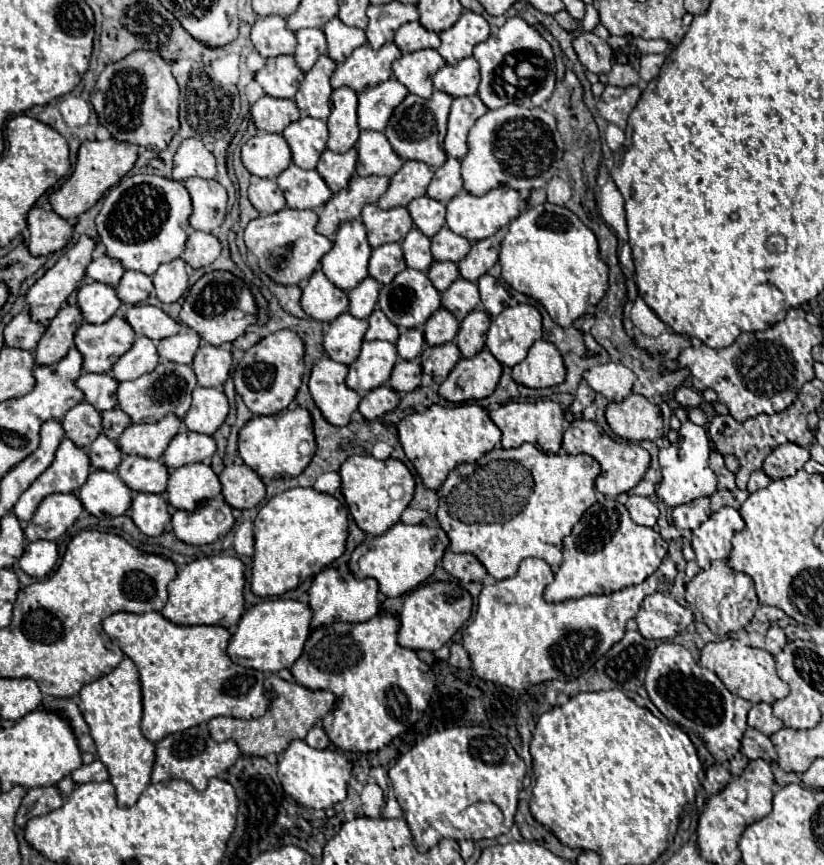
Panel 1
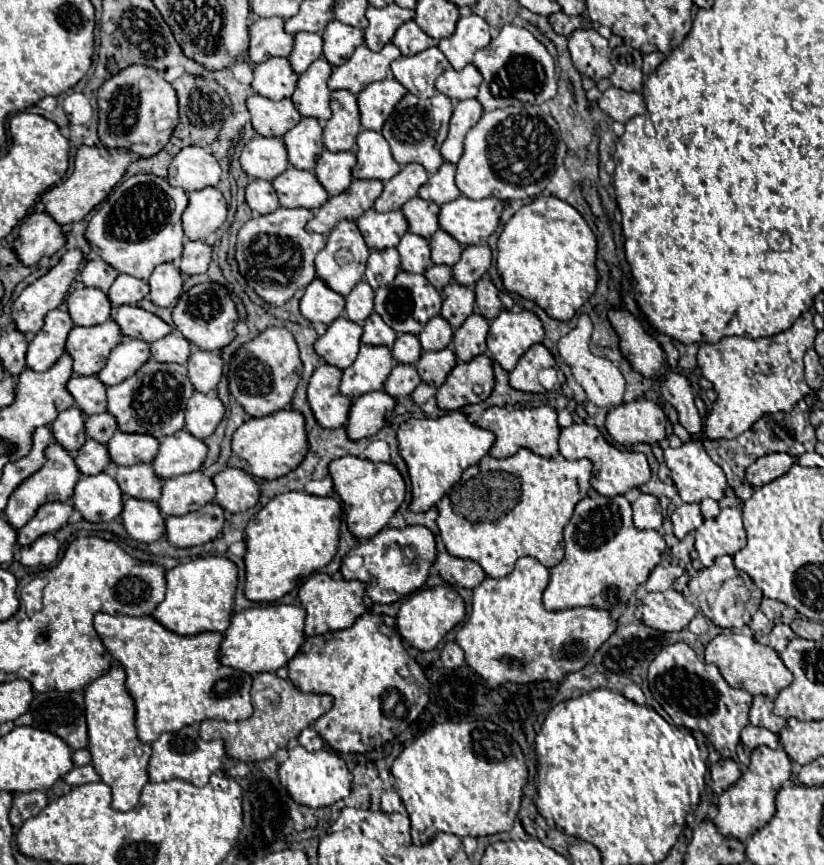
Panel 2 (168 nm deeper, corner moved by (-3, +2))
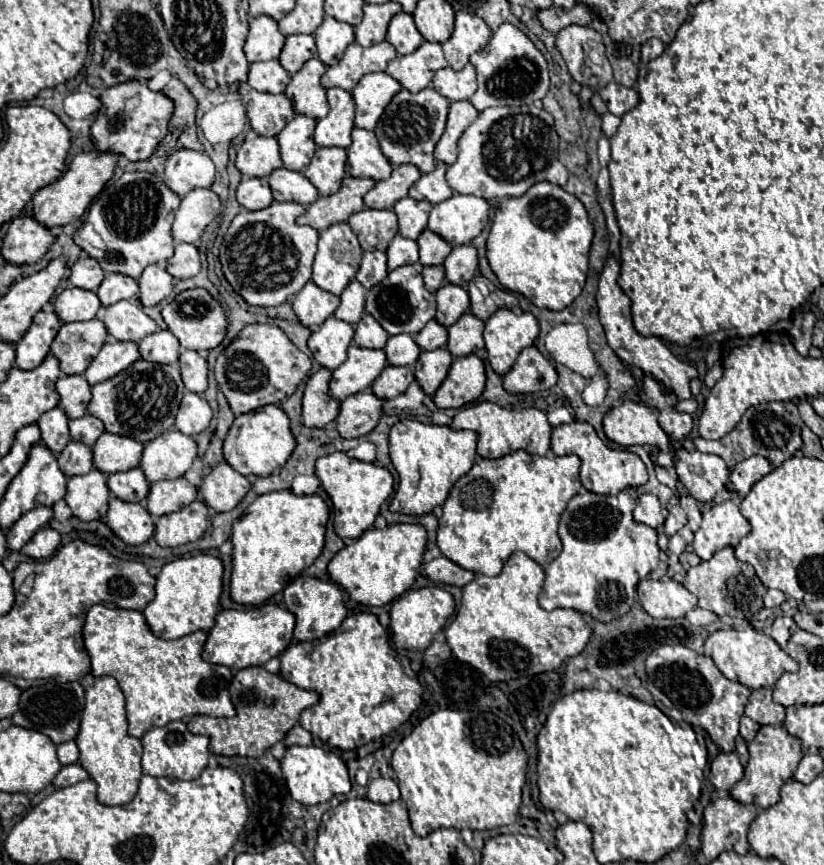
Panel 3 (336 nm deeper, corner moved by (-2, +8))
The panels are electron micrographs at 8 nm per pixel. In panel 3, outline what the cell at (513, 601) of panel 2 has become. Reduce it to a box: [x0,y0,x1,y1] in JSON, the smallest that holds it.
[445,551,591,683]

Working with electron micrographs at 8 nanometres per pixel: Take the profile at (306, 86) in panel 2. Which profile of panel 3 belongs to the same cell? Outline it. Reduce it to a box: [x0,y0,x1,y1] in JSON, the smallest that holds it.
[285,57,329,119]

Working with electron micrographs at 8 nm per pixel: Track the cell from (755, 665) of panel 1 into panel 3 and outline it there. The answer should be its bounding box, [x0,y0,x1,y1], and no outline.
[705,627,799,689]

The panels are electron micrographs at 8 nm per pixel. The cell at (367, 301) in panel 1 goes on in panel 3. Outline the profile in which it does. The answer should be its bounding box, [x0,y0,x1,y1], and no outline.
[335,281,365,325]

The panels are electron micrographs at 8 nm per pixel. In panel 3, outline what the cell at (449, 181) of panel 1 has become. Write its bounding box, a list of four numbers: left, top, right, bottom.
[409,161,453,205]

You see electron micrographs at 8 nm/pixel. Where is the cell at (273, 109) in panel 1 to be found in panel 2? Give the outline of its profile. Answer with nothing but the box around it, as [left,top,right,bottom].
[246,95,302,137]

